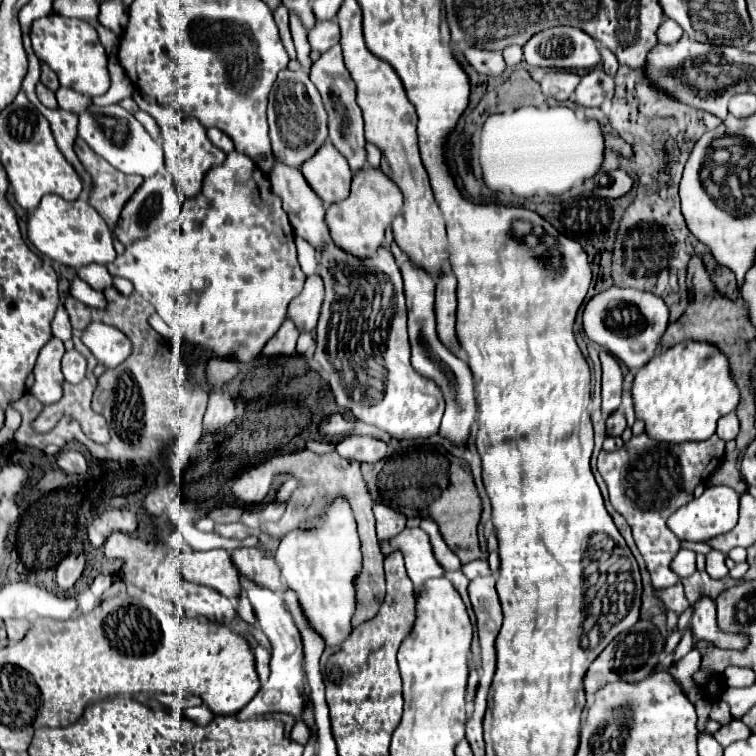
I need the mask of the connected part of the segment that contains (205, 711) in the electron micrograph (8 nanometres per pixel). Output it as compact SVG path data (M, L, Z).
M205 704L195 706L195 708L187 708L187 710L185 710L185 716L187 716L189 720L193 720L195 724L199 724L199 726L205 726L205 724L209 724L209 722L213 720L213 712L211 712Z

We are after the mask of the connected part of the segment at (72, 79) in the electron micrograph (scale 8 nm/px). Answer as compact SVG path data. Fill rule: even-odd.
M49 14L39 18L31 26L31 42L39 60L43 60L59 76L61 86L71 88L85 96L101 96L109 90L109 70L107 52L99 40L97 30L87 20L65 18L59 14Z

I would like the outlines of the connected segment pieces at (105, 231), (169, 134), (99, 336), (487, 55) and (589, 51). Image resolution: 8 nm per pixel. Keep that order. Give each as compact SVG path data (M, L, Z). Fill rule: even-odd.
M47 194L41 200L39 210L29 212L27 234L29 240L45 256L71 268L83 268L87 264L109 264L111 260L115 260L113 234L105 220L95 212L95 208L91 208L91 204L85 198L67 202L57 194Z
M185 116L183 124L179 128L173 126L161 126L161 144L165 150L165 164L167 170L173 174L175 178L175 186L181 190L181 194L185 198L193 198L199 194L201 188L201 180L203 174L213 166L213 164L221 164L225 160L225 152L219 150L209 138L207 138L207 130L199 124L199 120L195 116Z
M91 322L83 330L81 340L105 368L119 366L131 354L129 338L121 330L103 322Z
M467 48L467 50L463 50L463 56L473 66L473 70L479 72L479 74L499 76L505 70L505 62L503 62L503 56L499 52Z
M557 26L535 34L523 46L523 58L529 66L545 66L555 70L589 70L601 62L597 42L591 40L591 36L581 32L579 28L567 28L567 26Z

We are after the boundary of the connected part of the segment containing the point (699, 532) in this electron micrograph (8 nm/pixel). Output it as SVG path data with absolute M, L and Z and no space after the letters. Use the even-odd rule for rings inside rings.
M725 484L707 486L705 492L697 500L691 500L689 504L685 504L677 512L673 512L667 520L667 526L681 540L705 542L713 536L729 532L737 524L737 508L739 508L739 494L733 488L729 488Z

